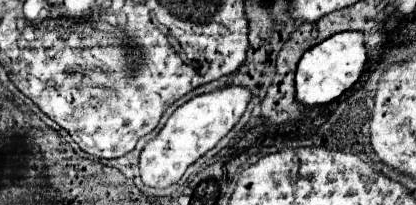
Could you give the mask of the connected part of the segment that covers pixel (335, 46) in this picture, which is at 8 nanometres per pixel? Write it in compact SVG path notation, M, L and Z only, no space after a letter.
M357 31L337 33L309 51L303 53L297 73L295 73L295 99L299 105L311 107L311 105L325 105L337 99L343 91L347 91L361 75L367 61L367 51L363 43L363 35Z

